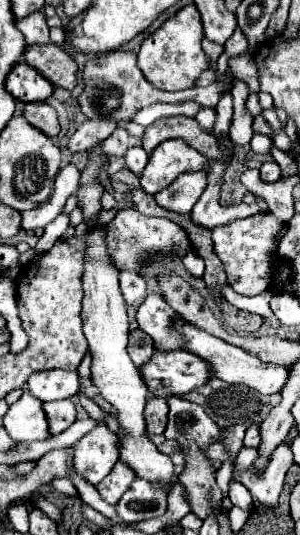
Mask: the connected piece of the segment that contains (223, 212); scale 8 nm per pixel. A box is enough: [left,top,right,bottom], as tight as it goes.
[192,157,266,229]

